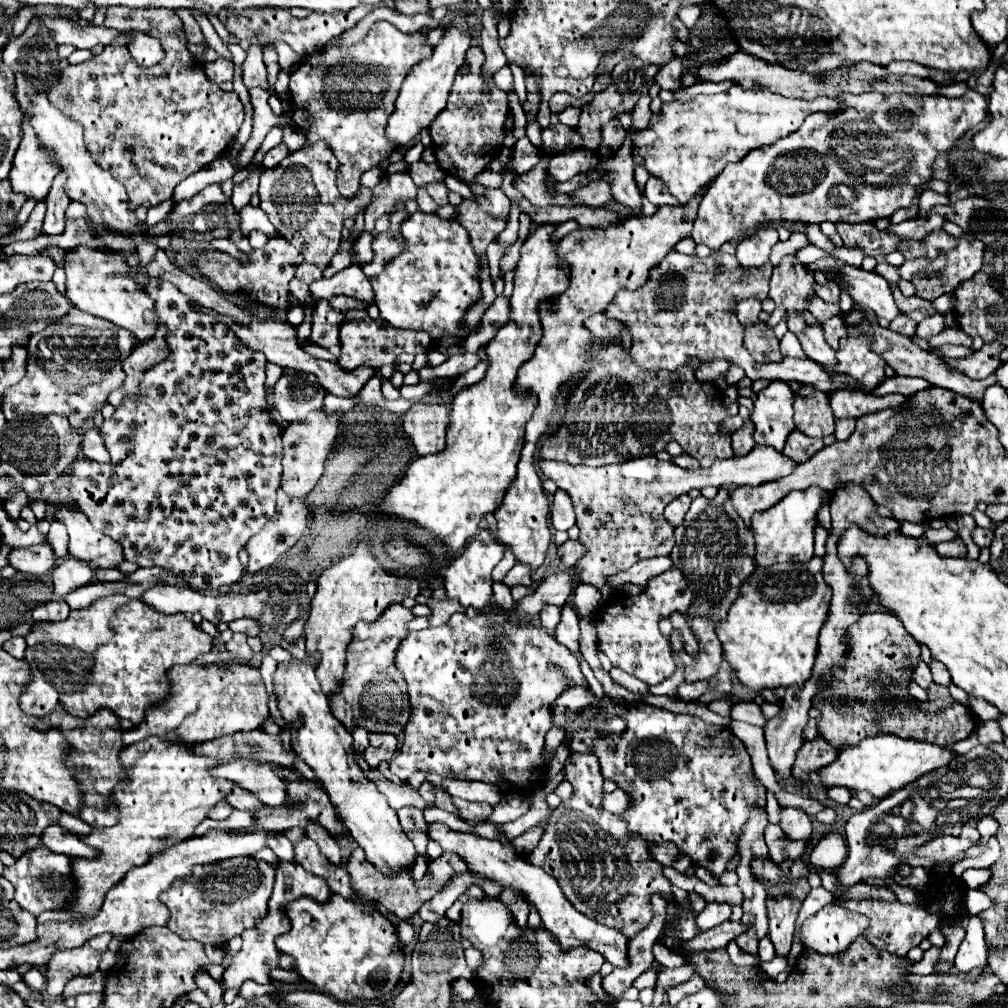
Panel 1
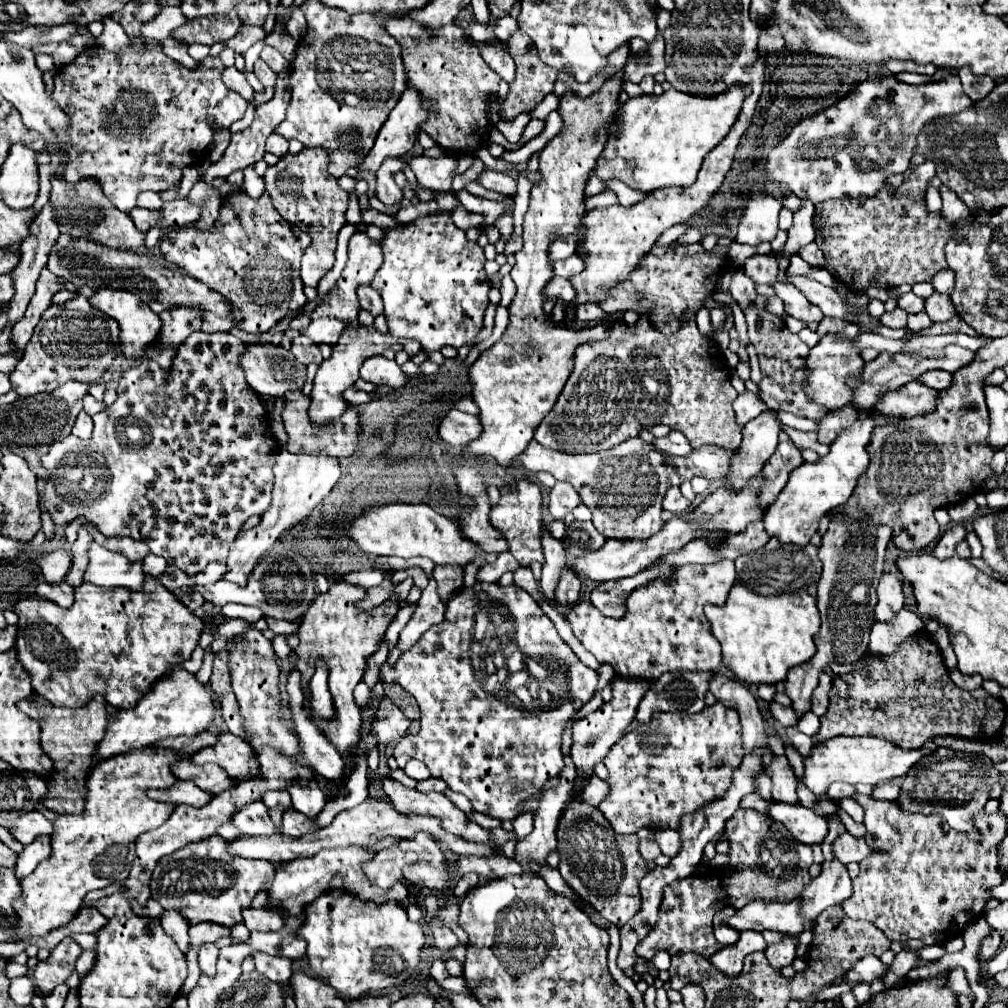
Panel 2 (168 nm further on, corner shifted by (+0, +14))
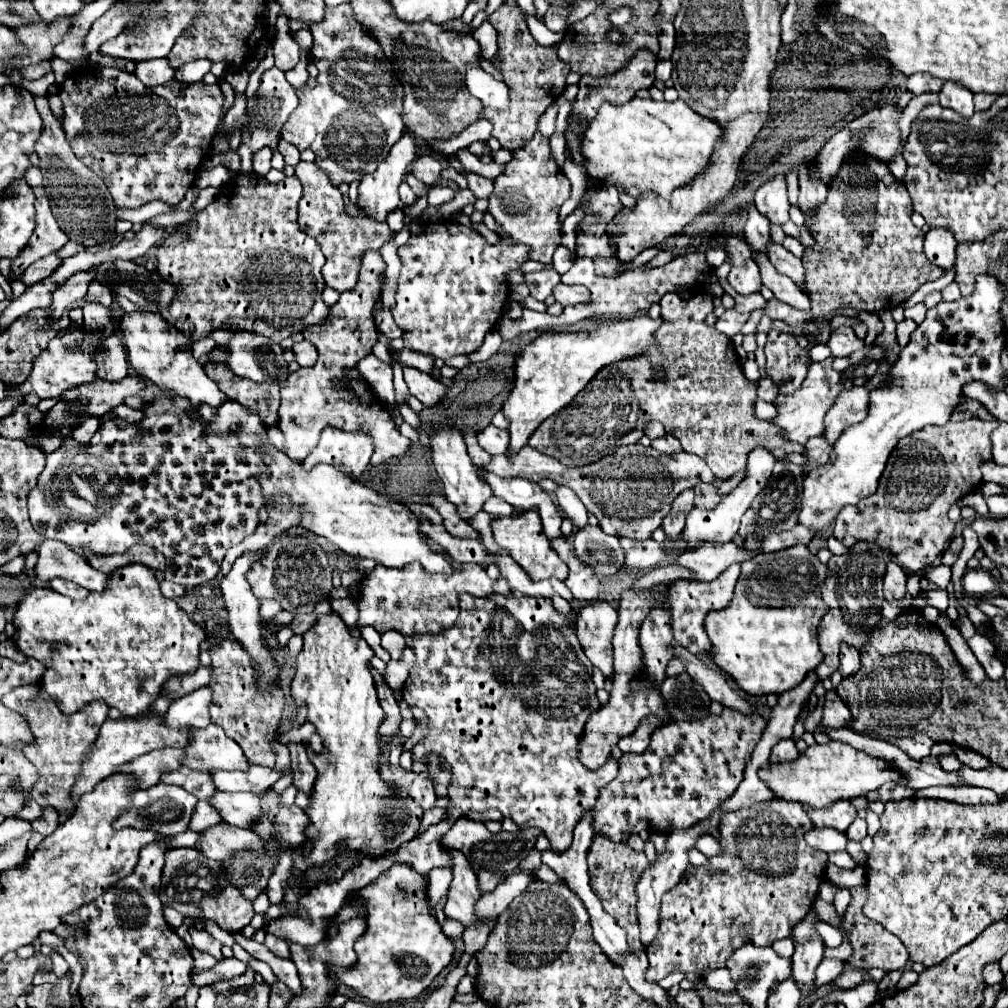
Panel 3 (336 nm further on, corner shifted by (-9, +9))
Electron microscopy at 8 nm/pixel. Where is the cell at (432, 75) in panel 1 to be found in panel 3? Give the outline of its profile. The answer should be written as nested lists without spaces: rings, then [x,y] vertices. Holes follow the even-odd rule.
[[[403,135],[403,137],[395,143],[395,147],[391,147],[387,159],[377,167],[377,171],[371,173],[371,175],[365,175],[365,177],[361,179],[357,205],[359,205],[359,209],[361,209],[367,217],[383,223],[383,221],[387,221],[387,215],[399,207],[399,185],[401,185],[403,177],[407,175],[407,167],[415,161],[415,157],[417,157],[415,139],[413,139],[411,135]]]

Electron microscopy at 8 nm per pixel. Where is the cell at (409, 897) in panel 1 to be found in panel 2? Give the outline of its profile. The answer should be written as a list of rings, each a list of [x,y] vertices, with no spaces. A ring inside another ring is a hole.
[[[346,846],[346,848],[332,848],[332,850],[320,850],[314,856],[308,858],[296,858],[292,862],[282,862],[282,866],[276,870],[276,878],[272,888],[268,890],[268,898],[264,906],[260,908],[246,908],[244,910],[244,924],[250,932],[274,932],[282,930],[286,924],[286,916],[298,916],[304,910],[306,902],[316,900],[320,894],[328,892],[332,886],[332,880],[336,874],[342,878],[342,890],[348,894],[360,898],[360,900],[374,900],[374,902],[404,902],[408,898],[408,888],[404,880],[398,880],[390,890],[382,890],[380,886],[374,886],[374,882],[364,874],[362,864],[374,860],[374,850],[368,850],[364,846]]]

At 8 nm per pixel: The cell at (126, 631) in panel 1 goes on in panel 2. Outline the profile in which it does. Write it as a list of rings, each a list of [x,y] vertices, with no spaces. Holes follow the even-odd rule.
[[[146,576],[142,590],[106,590],[96,584],[82,584],[76,588],[76,600],[72,608],[64,610],[58,604],[26,598],[16,604],[18,620],[18,662],[32,678],[32,688],[38,696],[46,698],[54,706],[84,706],[96,694],[102,694],[108,704],[120,710],[132,710],[152,686],[154,680],[166,674],[166,666],[182,664],[190,658],[198,646],[204,622],[196,618],[188,608],[166,590],[156,578]]]

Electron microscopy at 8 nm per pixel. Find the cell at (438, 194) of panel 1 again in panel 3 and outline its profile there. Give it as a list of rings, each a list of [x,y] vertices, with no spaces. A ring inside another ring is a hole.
[[[419,155],[411,165],[411,173],[423,183],[437,183],[441,175],[441,163],[433,155]]]

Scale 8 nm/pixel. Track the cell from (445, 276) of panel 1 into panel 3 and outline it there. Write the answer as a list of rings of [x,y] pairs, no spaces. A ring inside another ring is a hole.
[[[455,221],[443,223],[423,223],[419,235],[411,235],[409,241],[399,247],[401,275],[399,289],[395,295],[393,319],[397,325],[405,327],[405,345],[439,359],[449,359],[453,355],[469,355],[479,351],[483,339],[493,331],[503,317],[503,309],[509,295],[507,273],[519,269],[529,259],[531,247],[501,239],[497,245],[487,243],[475,229],[459,225]]]

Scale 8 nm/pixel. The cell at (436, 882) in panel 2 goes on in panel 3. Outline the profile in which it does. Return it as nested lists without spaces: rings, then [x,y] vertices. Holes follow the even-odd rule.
[[[451,851],[451,855],[455,865],[453,865],[451,891],[445,905],[445,915],[461,921],[465,927],[475,927],[479,921],[483,921],[475,913],[475,903],[483,895],[481,889],[477,887],[477,875],[463,853]]]

